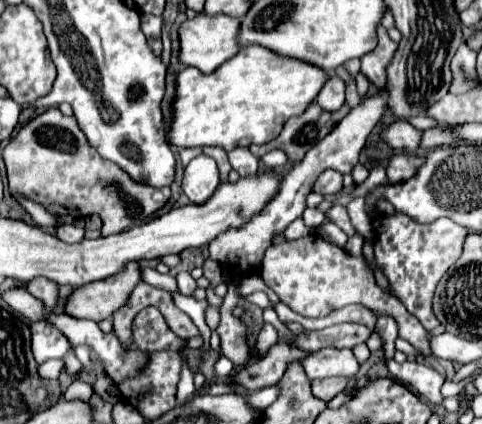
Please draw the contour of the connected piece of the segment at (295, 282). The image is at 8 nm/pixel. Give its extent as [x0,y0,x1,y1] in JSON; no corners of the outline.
[261,234,431,358]

